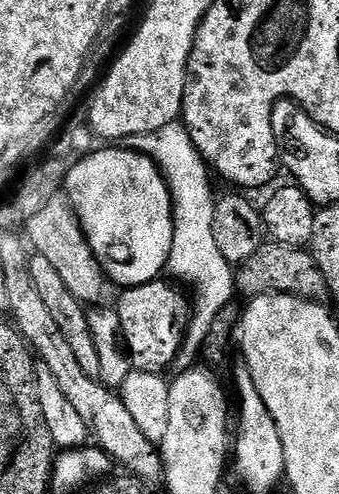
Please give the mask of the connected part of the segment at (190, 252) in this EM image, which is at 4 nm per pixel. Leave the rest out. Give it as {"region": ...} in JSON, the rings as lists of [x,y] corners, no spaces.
{"region":[[[181,121],[164,124],[164,128],[151,134],[132,136],[128,139],[128,146],[140,154],[147,154],[166,177],[166,186],[170,189],[170,203],[174,206],[174,235],[168,274],[171,274],[171,279],[179,278],[174,279],[179,283],[187,282],[198,297],[195,302],[193,299],[190,320],[186,324],[186,336],[182,339],[182,346],[172,367],[173,373],[179,375],[199,361],[202,345],[215,323],[216,316],[222,308],[235,301],[236,270],[231,262],[224,260],[220,248],[216,248],[216,232],[212,232],[212,220],[216,216],[216,193],[214,194],[214,186],[210,183],[212,174],[206,161],[192,144],[190,132],[185,125]]]}

